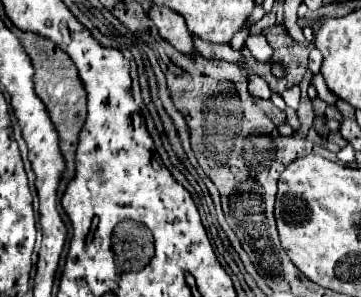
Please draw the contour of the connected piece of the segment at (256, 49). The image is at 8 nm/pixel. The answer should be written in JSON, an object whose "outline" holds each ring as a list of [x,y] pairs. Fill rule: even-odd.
{"outline":[[[263,34],[261,36],[249,36],[245,44],[247,44],[247,48],[251,50],[251,54],[257,62],[261,62],[261,64],[271,64],[273,62],[273,48],[267,44]]]}

